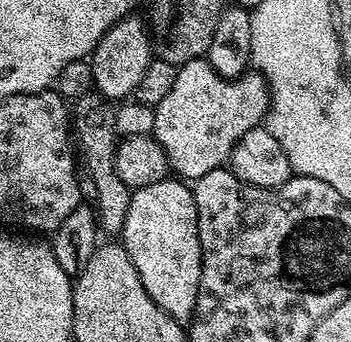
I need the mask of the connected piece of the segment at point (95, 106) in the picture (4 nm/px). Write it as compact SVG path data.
M98 93L87 94L75 99L70 106L70 130L74 135L75 145L82 155L82 162L88 165L92 173L92 190L96 193L95 214L99 229L106 235L123 235L126 224L126 212L130 212L132 190L122 184L122 176L116 171L116 106L109 99Z

